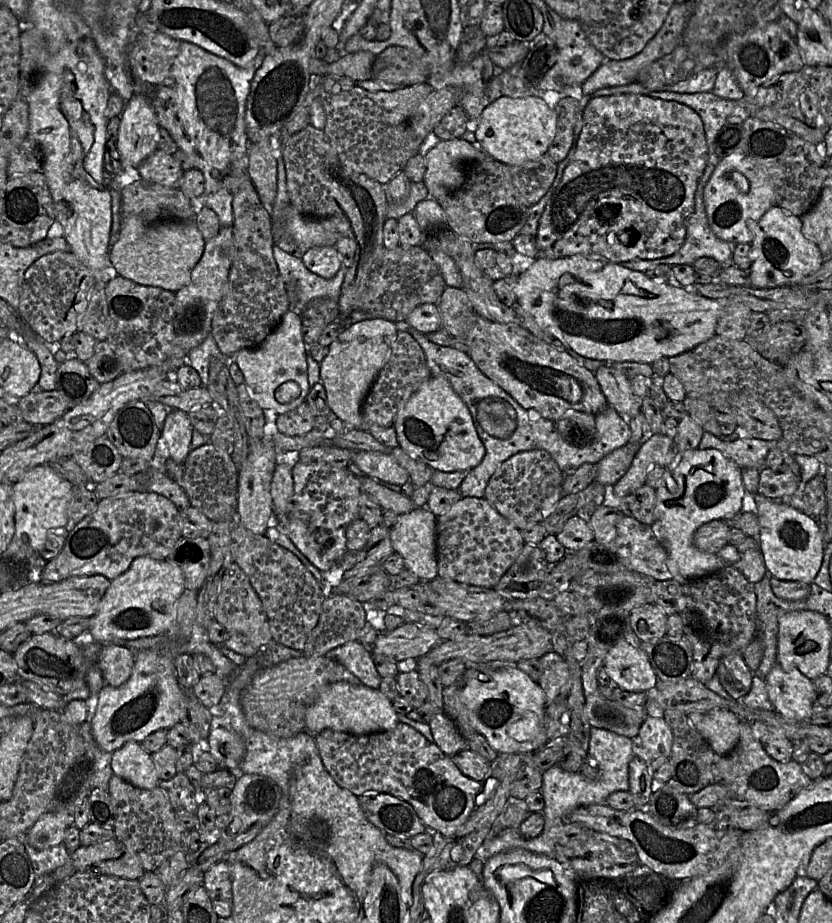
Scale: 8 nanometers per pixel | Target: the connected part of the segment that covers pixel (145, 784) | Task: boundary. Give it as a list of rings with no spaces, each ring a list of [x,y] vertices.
[[[127,742],[114,751],[111,762],[113,773],[137,788],[154,789],[160,783],[151,754],[138,742]]]

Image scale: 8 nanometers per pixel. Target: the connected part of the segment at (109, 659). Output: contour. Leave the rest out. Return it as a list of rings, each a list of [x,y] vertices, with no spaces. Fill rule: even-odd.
[[[104,644],[99,655],[99,667],[107,685],[120,687],[128,681],[135,663],[135,652],[120,644]]]

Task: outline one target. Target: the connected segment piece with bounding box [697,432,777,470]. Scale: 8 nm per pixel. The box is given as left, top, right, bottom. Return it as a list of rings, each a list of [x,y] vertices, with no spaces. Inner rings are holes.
[[[703,432],[697,449],[716,449],[731,459],[741,469],[764,467],[765,458],[777,441],[743,435],[734,442],[724,442],[710,433]]]

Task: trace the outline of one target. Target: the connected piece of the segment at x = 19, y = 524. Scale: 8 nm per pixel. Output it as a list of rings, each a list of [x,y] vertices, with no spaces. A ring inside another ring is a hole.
[[[50,465],[31,468],[12,484],[15,534],[24,538],[30,548],[39,553],[47,537],[65,527],[73,485],[61,477]]]

